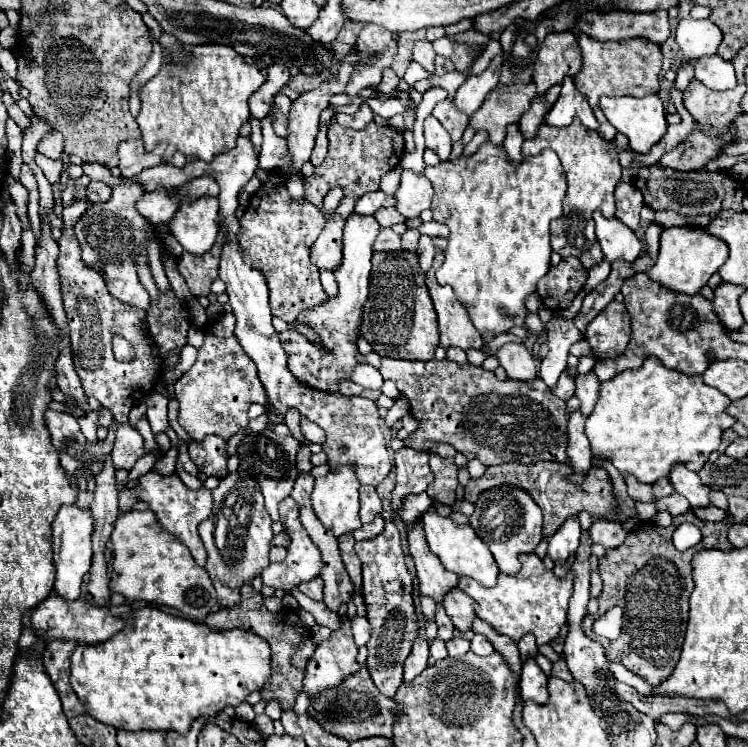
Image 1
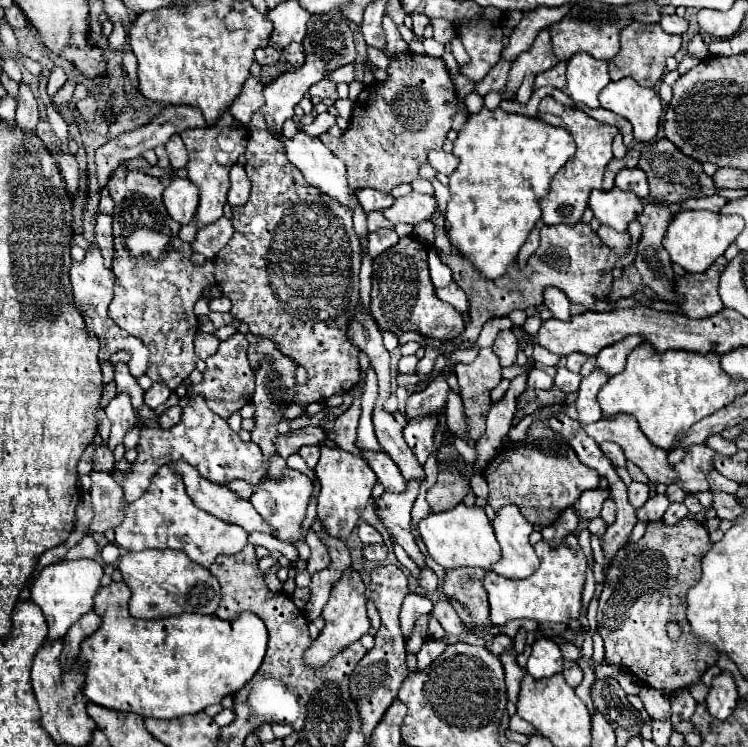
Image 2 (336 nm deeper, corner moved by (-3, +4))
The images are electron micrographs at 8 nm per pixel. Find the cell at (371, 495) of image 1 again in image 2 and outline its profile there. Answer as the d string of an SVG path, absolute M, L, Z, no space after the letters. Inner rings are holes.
M362 523L362 525L358 527L358 535L360 535L360 541L362 541L364 545L382 543L382 535L380 535L374 527L370 527L368 523Z

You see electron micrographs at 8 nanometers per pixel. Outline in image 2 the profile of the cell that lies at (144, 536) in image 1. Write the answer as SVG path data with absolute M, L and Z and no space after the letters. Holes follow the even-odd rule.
M152 549L140 553L126 553L118 561L124 583L132 591L130 615L136 619L160 619L178 613L214 615L220 601L218 579L198 563L190 561L184 551Z

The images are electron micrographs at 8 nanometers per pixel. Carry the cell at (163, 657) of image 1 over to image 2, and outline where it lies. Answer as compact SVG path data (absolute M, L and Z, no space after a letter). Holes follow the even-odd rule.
M112 581L94 597L94 611L102 617L102 623L92 635L82 641L78 659L88 665L82 693L96 705L170 721L184 715L194 715L212 703L220 703L222 697L242 689L262 665L268 633L264 621L250 611L242 611L234 621L222 621L216 615L198 613L182 613L158 621L142 621L134 619L128 613L128 601L130 589L124 581Z

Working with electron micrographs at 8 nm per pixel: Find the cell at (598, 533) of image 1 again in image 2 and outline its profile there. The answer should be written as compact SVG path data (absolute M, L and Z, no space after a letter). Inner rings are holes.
M606 499L600 515L602 515L602 519L604 519L608 525L612 525L612 523L616 521L616 503L614 503L612 499Z

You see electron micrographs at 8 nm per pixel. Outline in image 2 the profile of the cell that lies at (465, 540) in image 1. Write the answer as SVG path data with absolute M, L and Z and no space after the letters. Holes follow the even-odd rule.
M460 503L444 513L430 513L426 519L418 523L418 531L420 531L420 537L424 539L428 555L444 569L482 567L490 571L492 563L500 559L500 545L496 541L494 529L484 509L478 505L466 507L464 503Z

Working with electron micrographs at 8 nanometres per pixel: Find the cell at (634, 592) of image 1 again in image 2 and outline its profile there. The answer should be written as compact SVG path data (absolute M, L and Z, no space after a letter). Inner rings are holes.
M680 519L676 525L664 525L664 521L654 521L648 525L646 535L638 543L628 543L624 545L624 549L620 549L616 561L612 563L612 569L608 569L606 573L606 585L602 589L598 605L598 631L604 639L608 665L622 665L630 669L644 685L672 693L676 689L688 689L700 679L706 667L718 661L716 649L712 649L708 643L694 643L690 623L686 619L686 593L692 585L698 583L702 575L700 559L710 547L712 543L702 523L694 519ZM670 621L678 621L682 625L684 633L678 641L672 641L666 635L666 625Z

